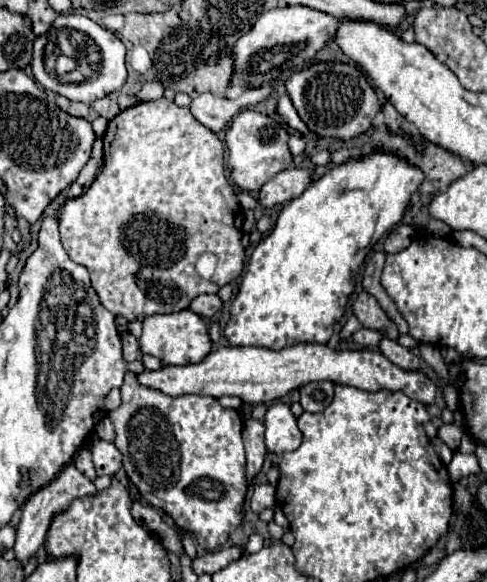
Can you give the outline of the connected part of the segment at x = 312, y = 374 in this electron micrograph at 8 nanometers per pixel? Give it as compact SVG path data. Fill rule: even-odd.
M298 343L284 349L266 349L266 347L222 347L208 353L200 363L190 363L182 367L166 365L162 371L144 371L138 375L142 385L158 389L170 397L178 397L184 393L224 397L236 395L242 403L260 405L282 399L286 393L300 389L312 381L332 381L336 385L350 385L362 391L376 393L380 389L386 391L402 391L414 401L430 405L436 401L438 387L426 377L422 371L406 371L392 361L388 361L376 349L360 349L360 351L336 351L328 345L316 343Z

